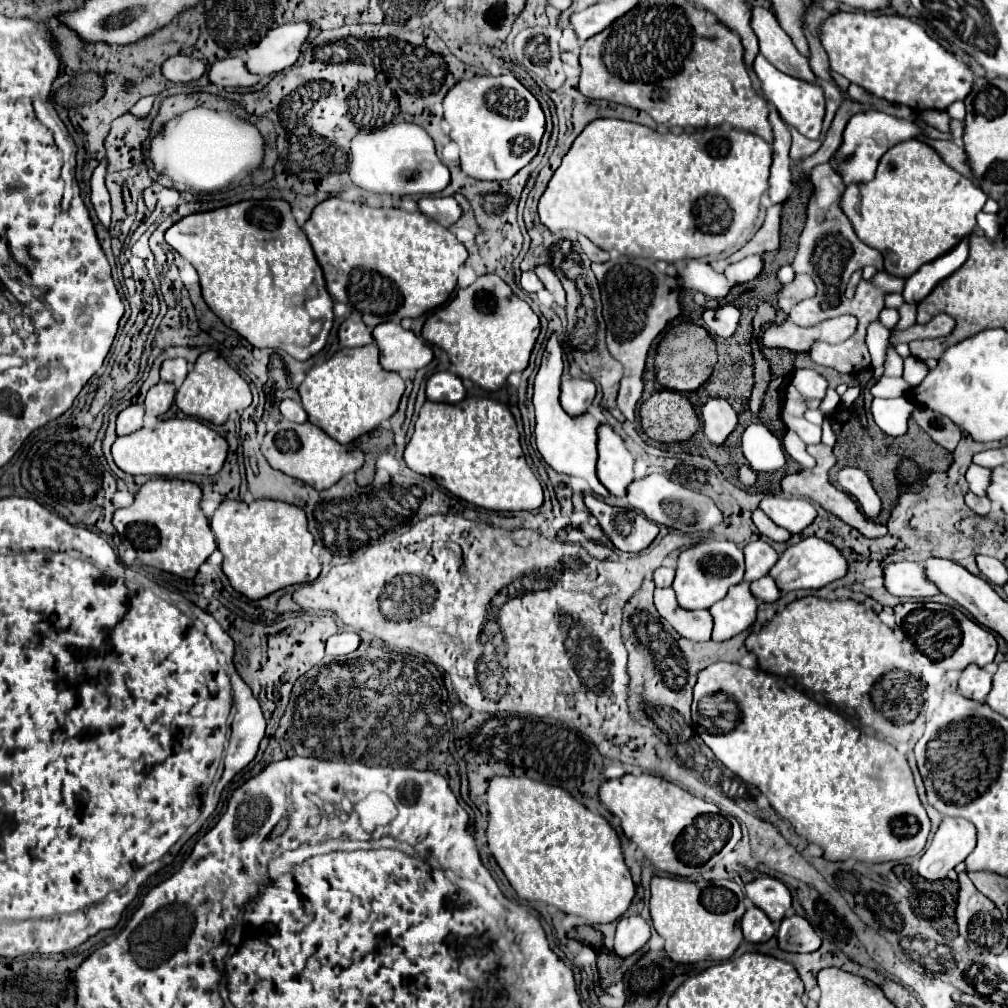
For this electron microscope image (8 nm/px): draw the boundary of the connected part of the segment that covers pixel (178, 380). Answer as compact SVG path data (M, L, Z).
M172 358L172 360L164 360L162 368L160 368L160 378L164 382L172 382L176 386L182 384L182 380L188 374L188 362L184 358Z

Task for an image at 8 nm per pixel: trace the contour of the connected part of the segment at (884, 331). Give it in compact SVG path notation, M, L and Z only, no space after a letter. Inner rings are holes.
M878 320L868 326L868 330L866 330L866 346L870 350L874 368L882 366L884 352L886 352L886 346L888 346L888 338L890 338L890 330L886 326L882 326Z

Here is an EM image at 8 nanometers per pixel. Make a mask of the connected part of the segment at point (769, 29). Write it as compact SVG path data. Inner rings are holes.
M754 6L752 8L752 30L760 42L760 54L776 66L780 72L806 80L816 82L816 76L808 64L808 58L802 56L790 36L782 30L776 16L768 8Z

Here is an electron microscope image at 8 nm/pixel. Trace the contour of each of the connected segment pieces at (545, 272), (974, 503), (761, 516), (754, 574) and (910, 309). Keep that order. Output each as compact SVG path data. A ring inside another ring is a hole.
M536 266L534 272L538 274L538 278L540 278L540 282L544 284L544 288L546 288L548 292L552 292L552 296L556 298L556 304L558 304L558 306L566 306L566 292L564 292L558 276L556 276L548 266Z
M972 492L966 494L966 504L980 516L986 516L990 512L990 500L988 498L978 498Z
M760 508L752 512L752 522L756 524L756 528L758 528L764 536L768 536L768 538L772 538L772 540L776 540L776 542L786 542L786 540L790 538L790 532L786 532L786 530L780 528L780 526L776 526Z
M756 540L756 542L750 542L750 544L744 546L744 558L746 558L744 578L748 582L752 582L752 580L758 580L758 578L768 574L768 570L778 560L778 554L766 542Z
M902 304L898 308L898 312L900 312L900 320L892 328L892 332L902 332L902 330L906 330L908 326L912 326L916 322L916 306L914 304Z

